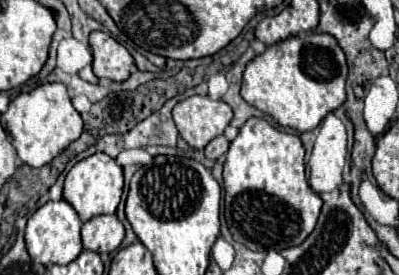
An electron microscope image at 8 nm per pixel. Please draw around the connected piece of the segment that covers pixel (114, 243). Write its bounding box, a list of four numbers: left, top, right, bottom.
[83,214,125,252]

